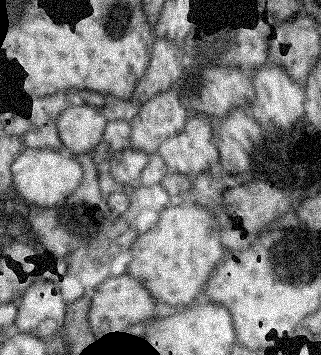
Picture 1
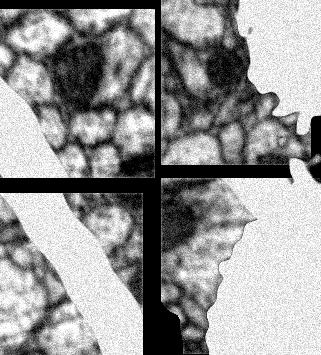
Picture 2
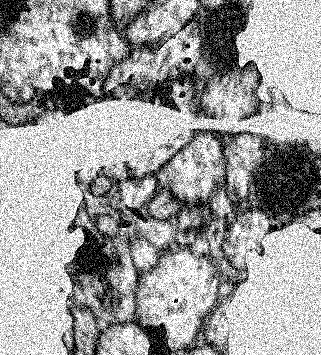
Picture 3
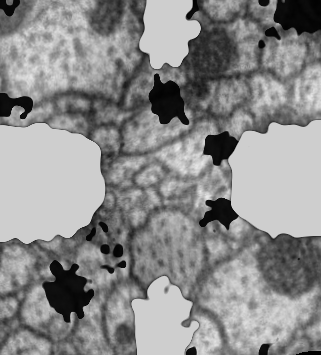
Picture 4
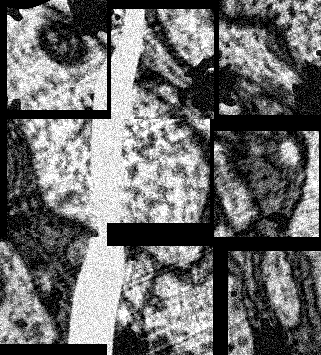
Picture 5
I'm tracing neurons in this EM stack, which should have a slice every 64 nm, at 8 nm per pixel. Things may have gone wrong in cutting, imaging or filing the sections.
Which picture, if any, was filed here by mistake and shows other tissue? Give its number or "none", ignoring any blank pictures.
5

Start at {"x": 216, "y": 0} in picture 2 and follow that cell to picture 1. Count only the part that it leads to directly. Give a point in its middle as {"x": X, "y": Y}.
{"x": 48, "y": 138}

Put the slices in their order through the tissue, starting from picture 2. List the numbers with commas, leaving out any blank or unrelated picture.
2, 3, 4, 1

